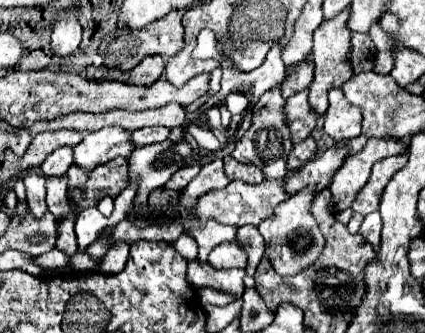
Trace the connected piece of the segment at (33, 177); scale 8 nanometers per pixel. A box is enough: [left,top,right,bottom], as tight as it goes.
[24,173,48,217]

